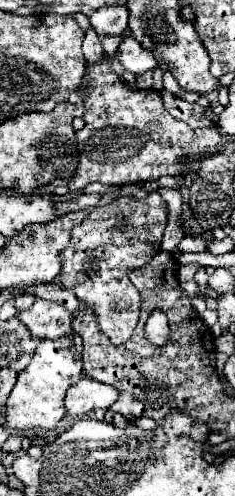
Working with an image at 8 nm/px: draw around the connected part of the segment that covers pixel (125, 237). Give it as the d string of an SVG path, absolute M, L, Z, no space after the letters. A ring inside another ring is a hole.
M150 193L144 199L120 197L106 207L94 207L90 217L72 229L70 245L60 253L62 271L58 281L92 309L100 331L112 343L126 343L138 323L140 295L130 283L128 273L144 267L160 251L166 229L166 209L158 193ZM122 219L126 219L126 229L114 229L114 221Z

